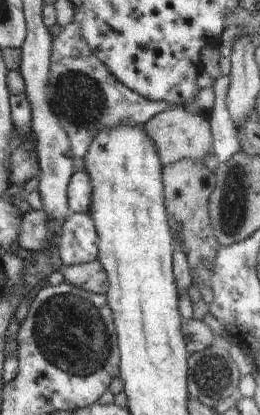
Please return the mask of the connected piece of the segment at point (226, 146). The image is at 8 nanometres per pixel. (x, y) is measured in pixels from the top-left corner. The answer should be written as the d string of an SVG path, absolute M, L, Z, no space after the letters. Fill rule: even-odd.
M222 75L215 79L213 84L214 106L208 112L214 154L221 162L229 160L236 152L242 150L238 141L238 130L227 110L226 100L229 87L229 76Z

